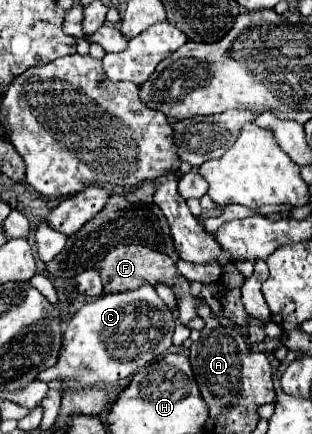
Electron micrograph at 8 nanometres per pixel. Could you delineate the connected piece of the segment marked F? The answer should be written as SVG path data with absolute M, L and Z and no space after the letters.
M119 245L111 253L107 253L107 257L103 261L99 261L95 267L101 273L101 281L103 281L103 287L105 287L107 293L119 293L119 291L137 289L143 283L157 285L159 281L163 281L173 289L175 295L179 295L179 321L185 325L197 315L197 311L195 311L197 301L189 295L189 281L183 275L179 275L175 263L165 253L153 251L153 249L141 247L141 245Z

